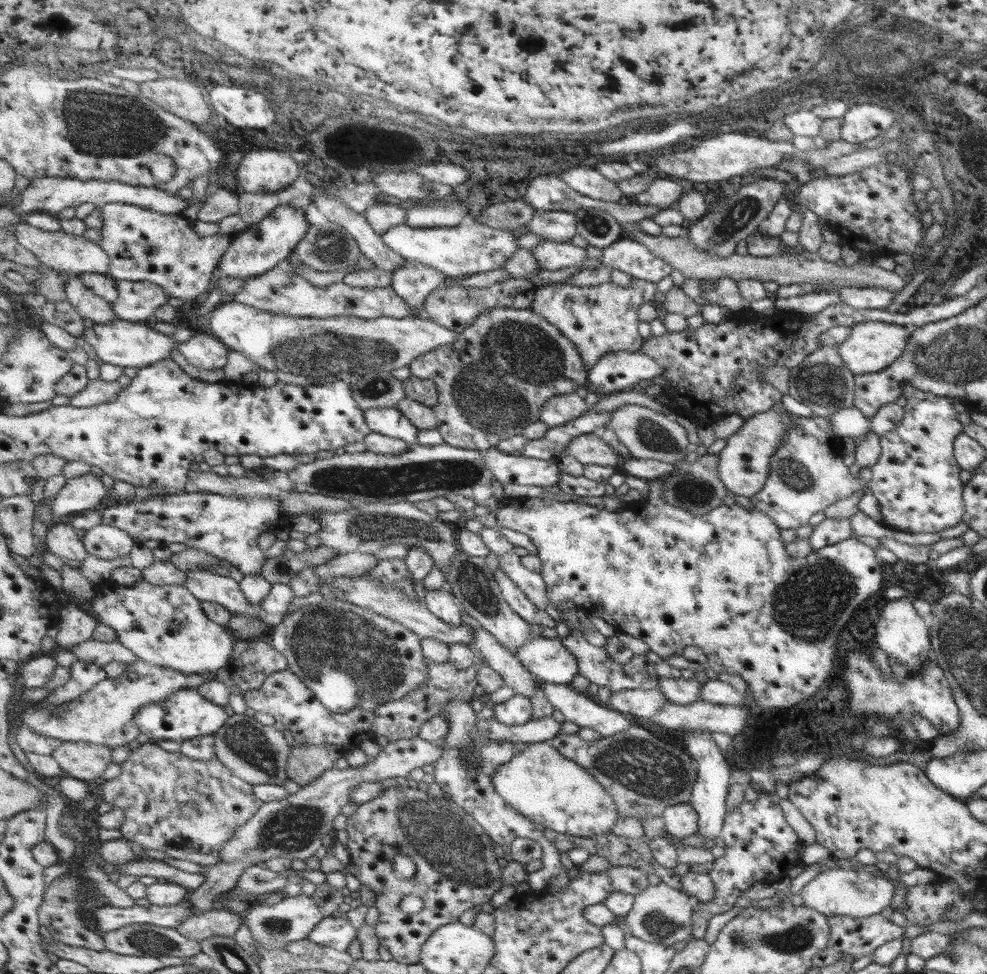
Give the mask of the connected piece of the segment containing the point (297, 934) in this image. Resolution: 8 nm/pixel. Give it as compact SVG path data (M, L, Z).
M301 893L295 897L285 896L284 900L272 906L257 903L245 914L254 940L268 949L284 949L288 943L310 938L310 933L326 918L313 896Z

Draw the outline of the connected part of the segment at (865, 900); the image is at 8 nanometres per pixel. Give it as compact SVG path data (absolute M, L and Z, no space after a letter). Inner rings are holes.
M825 868L818 873L812 882L804 885L800 898L804 905L813 908L826 916L846 915L852 918L862 918L880 913L886 906L890 906L895 885L902 884L908 888L930 887L932 883L939 883L939 876L930 870L916 868L908 873L892 873L892 878L872 875L859 869L843 870Z

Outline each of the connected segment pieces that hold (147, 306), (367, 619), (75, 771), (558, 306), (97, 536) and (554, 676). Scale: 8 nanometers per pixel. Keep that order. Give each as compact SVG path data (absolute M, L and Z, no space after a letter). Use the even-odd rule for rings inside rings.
M120 280L118 286L120 299L112 303L114 313L119 320L136 324L146 323L170 298L164 288L148 281Z
M333 595L325 598L317 605L306 606L294 613L285 615L284 620L275 627L271 645L288 658L290 669L295 673L298 673L300 678L304 679L304 681L311 685L319 696L319 699L322 700L323 703L327 705L327 708L331 709L334 713L348 713L356 708L374 710L388 701L404 699L404 697L410 695L412 691L420 689L420 687L424 687L424 685L428 683L428 677L430 677L430 665L426 663L424 652L422 652L422 638L420 638L416 632L400 622L396 622L386 616L380 615L380 613L376 613L370 609L358 606L357 604L350 603L348 600L340 600Z
M64 742L53 756L67 776L101 782L102 774L113 764L113 750L98 744Z
M633 278L632 285L628 287L613 282L593 287L552 283L538 288L529 310L558 326L564 336L568 336L580 348L580 354L584 356L585 370L591 373L603 356L622 351L638 352L643 349L646 340L640 334L642 318L639 313L644 304L656 303L659 290L656 282L638 278Z
M103 522L87 531L84 542L92 556L99 556L104 560L128 558L138 544L130 532Z
M534 636L524 647L518 649L518 656L526 668L547 682L570 685L578 676L578 656L566 644L562 644L562 638L556 639Z

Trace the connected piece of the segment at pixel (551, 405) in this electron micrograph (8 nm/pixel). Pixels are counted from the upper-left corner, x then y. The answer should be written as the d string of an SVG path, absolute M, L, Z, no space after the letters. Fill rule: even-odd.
M577 393L560 394L551 398L542 409L542 421L558 427L584 416L591 406Z

